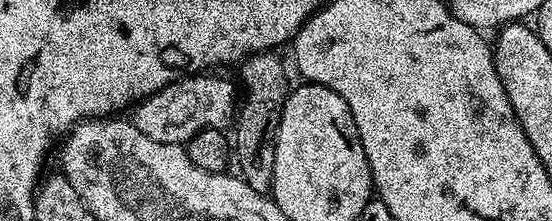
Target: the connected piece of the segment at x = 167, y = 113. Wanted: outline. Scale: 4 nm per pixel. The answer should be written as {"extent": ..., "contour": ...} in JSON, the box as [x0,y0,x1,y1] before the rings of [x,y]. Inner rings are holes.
{"extent":[130,72,238,146],"contour":[[[201,72],[180,78],[163,86],[149,98],[142,98],[130,110],[130,121],[142,136],[158,140],[158,144],[184,146],[203,130],[227,131],[238,113],[238,86],[228,78],[215,78],[215,73]]]}

